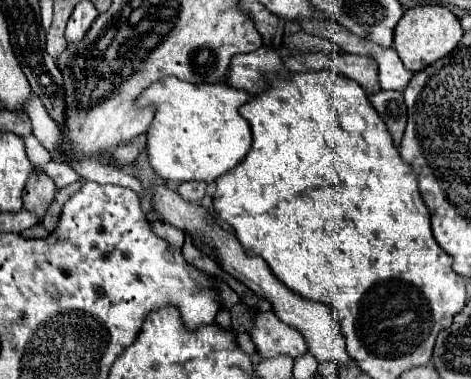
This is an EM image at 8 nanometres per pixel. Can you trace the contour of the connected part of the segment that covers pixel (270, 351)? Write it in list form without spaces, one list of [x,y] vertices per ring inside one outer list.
[[[257,311],[253,327],[249,329],[249,337],[255,343],[255,351],[259,355],[277,357],[289,355],[299,357],[307,351],[303,335],[283,323],[273,311]]]

